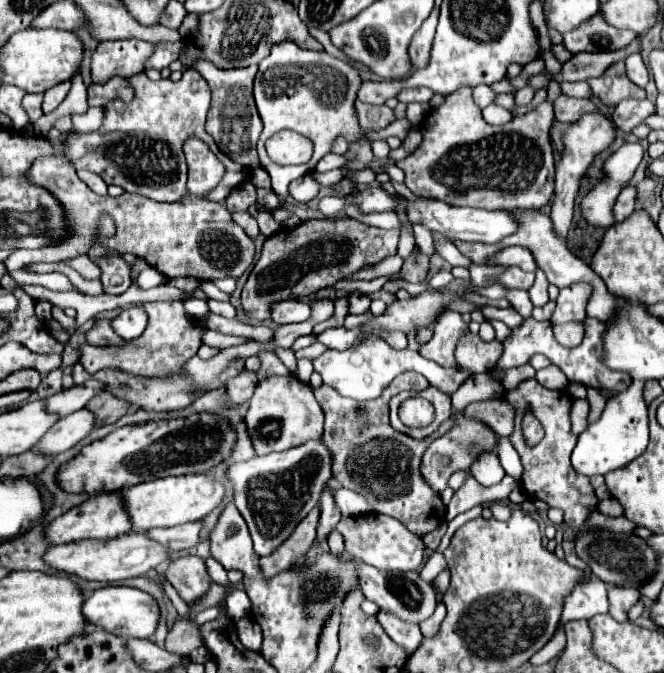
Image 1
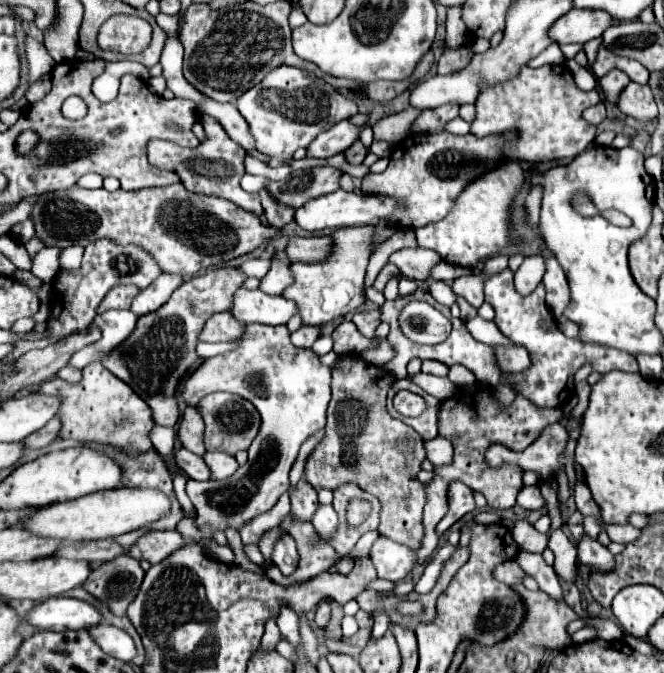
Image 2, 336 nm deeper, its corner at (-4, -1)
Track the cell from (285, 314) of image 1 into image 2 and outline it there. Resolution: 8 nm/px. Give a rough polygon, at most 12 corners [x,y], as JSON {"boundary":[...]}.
{"boundary":[[238,289],[232,315],[242,323],[286,325],[298,305],[260,289]]}

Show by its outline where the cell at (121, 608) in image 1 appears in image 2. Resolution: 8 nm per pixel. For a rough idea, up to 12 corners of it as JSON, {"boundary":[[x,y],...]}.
{"boundary":[[50,597],[26,623],[44,631],[90,629],[102,613],[80,599]]}

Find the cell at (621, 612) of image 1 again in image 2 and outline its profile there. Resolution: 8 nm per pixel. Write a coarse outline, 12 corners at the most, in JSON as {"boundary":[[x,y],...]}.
{"boundary":[[586,535],[578,559],[604,575],[616,569],[614,555]]}

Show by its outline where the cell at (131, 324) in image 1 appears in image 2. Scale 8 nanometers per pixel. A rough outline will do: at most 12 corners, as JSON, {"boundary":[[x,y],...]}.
{"boundary":[[162,273],[134,297],[138,317],[156,311],[184,279]]}

